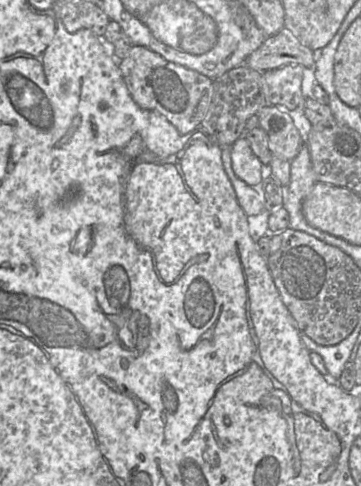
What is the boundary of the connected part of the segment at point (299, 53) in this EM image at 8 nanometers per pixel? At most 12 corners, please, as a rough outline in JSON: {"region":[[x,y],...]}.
{"region":[[291,30],[266,37],[244,63],[259,72],[313,67],[314,51]]}

